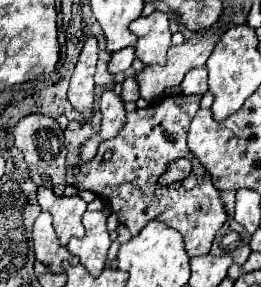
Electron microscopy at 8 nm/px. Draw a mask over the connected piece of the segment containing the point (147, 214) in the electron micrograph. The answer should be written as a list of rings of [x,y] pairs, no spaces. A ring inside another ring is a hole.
[[[176,94],[166,96],[158,104],[150,104],[146,110],[134,110],[126,116],[126,126],[116,138],[100,142],[98,152],[90,162],[84,162],[80,158],[80,150],[86,140],[98,134],[100,112],[96,110],[86,122],[70,122],[64,130],[64,144],[68,152],[66,182],[78,190],[94,192],[104,202],[104,206],[118,216],[120,224],[124,224],[132,236],[136,236],[150,220],[160,220],[182,234],[184,248],[190,258],[208,254],[216,232],[226,222],[226,210],[222,206],[220,192],[212,184],[210,174],[204,170],[204,166],[200,166],[200,162],[196,162],[186,146],[186,134],[198,108],[200,96]],[[106,150],[112,150],[110,160],[102,160],[102,154]],[[178,158],[188,158],[192,162],[192,172],[178,184],[160,186],[160,174],[164,174],[168,164]],[[74,166],[80,166],[78,176],[72,174]]]

